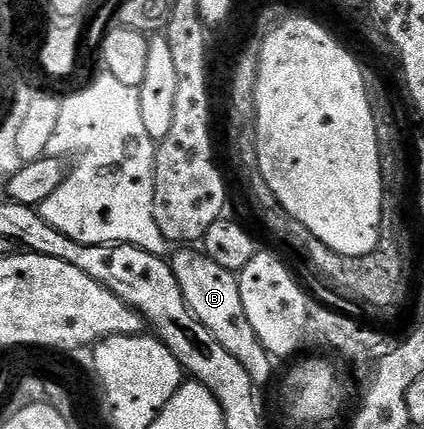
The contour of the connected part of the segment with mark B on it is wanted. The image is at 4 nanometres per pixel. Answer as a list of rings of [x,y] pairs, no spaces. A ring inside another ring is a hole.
[[[180,248],[171,255],[171,270],[178,280],[183,298],[187,306],[194,312],[202,325],[218,340],[220,346],[230,352],[245,369],[253,386],[263,388],[272,376],[273,359],[257,338],[250,320],[246,317],[242,307],[241,290],[237,275],[228,269],[222,268],[203,251],[196,248]]]

